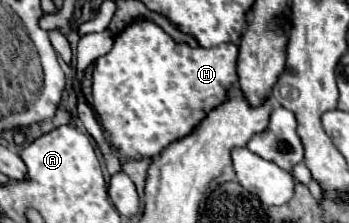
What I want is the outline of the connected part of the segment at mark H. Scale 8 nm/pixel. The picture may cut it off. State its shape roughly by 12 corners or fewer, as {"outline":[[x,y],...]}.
{"outline":[[142,19],[94,61],[122,161],[158,157],[236,87],[238,47]]}

